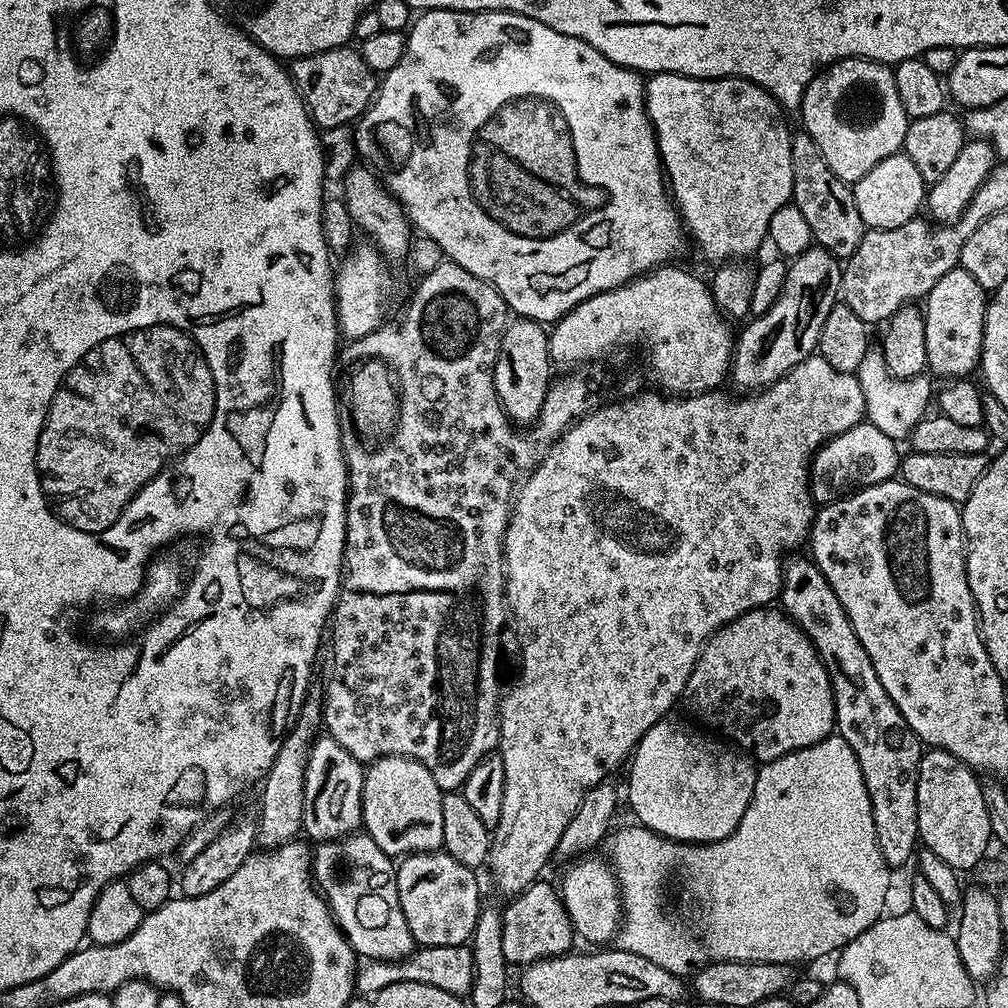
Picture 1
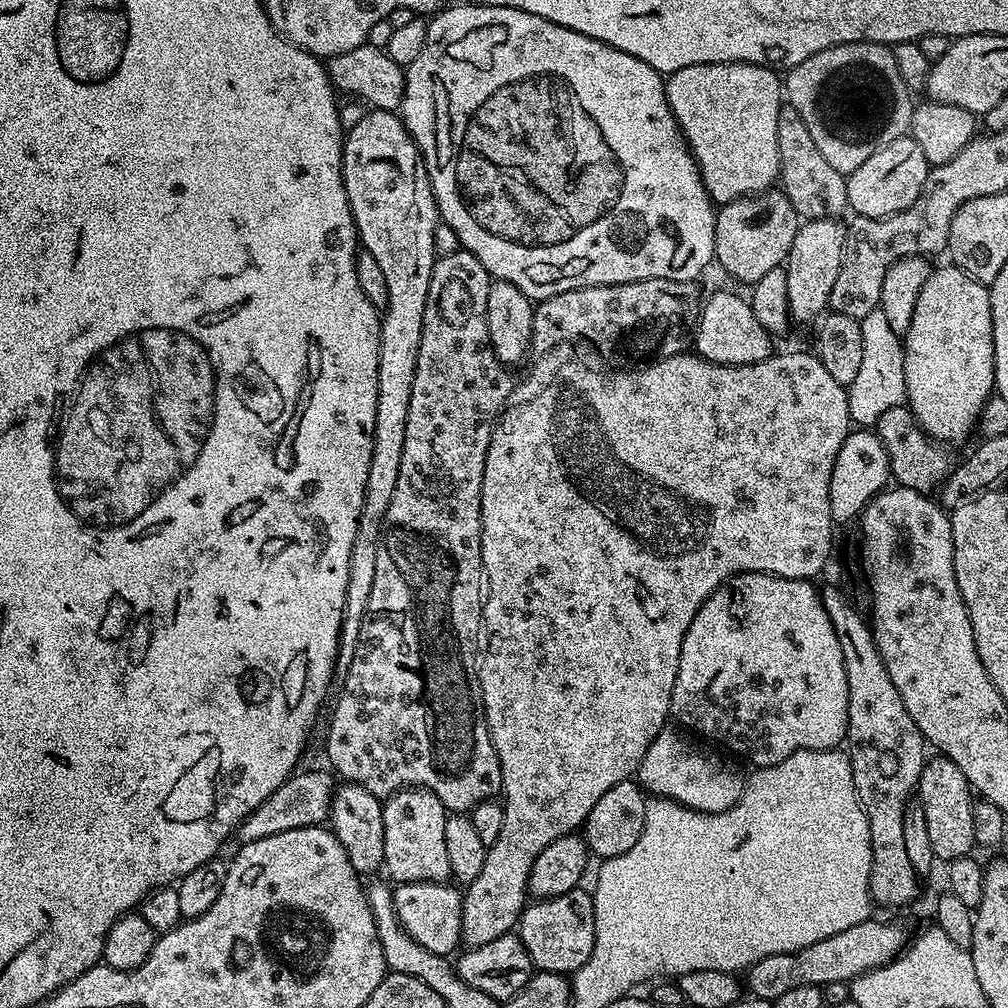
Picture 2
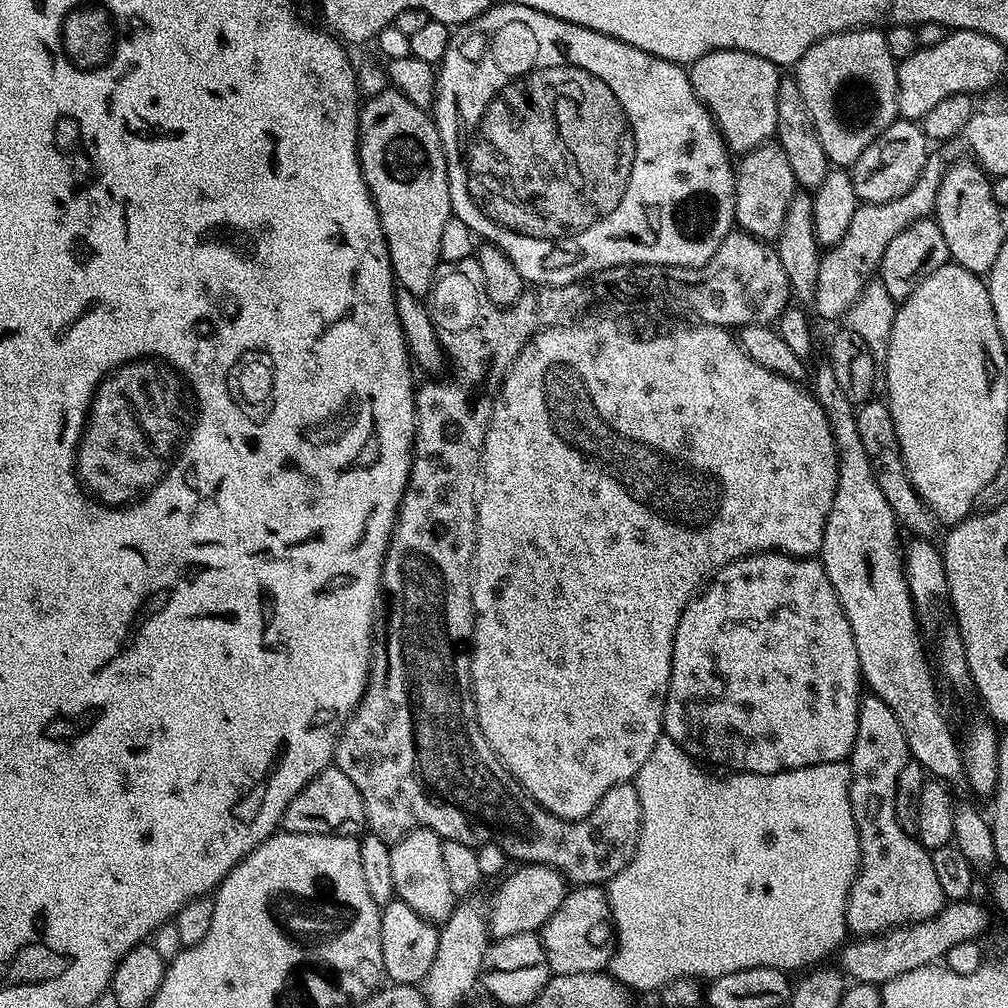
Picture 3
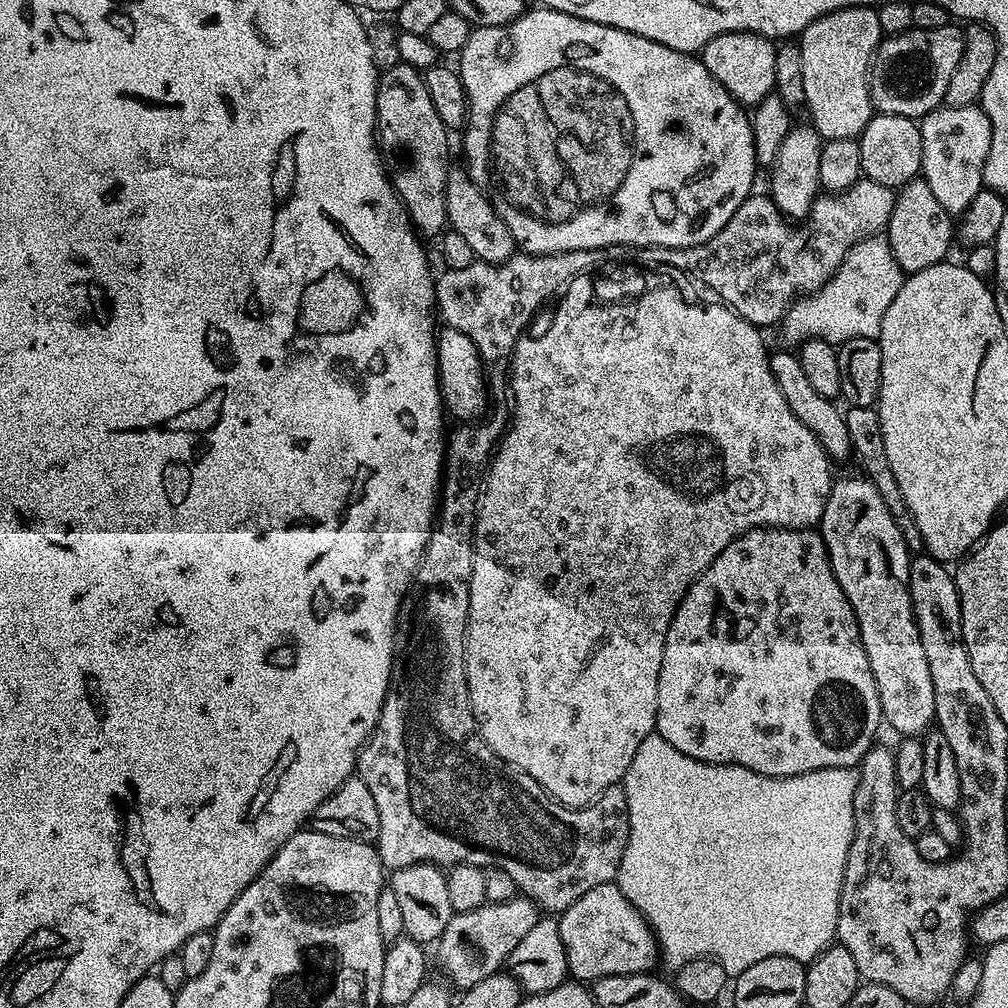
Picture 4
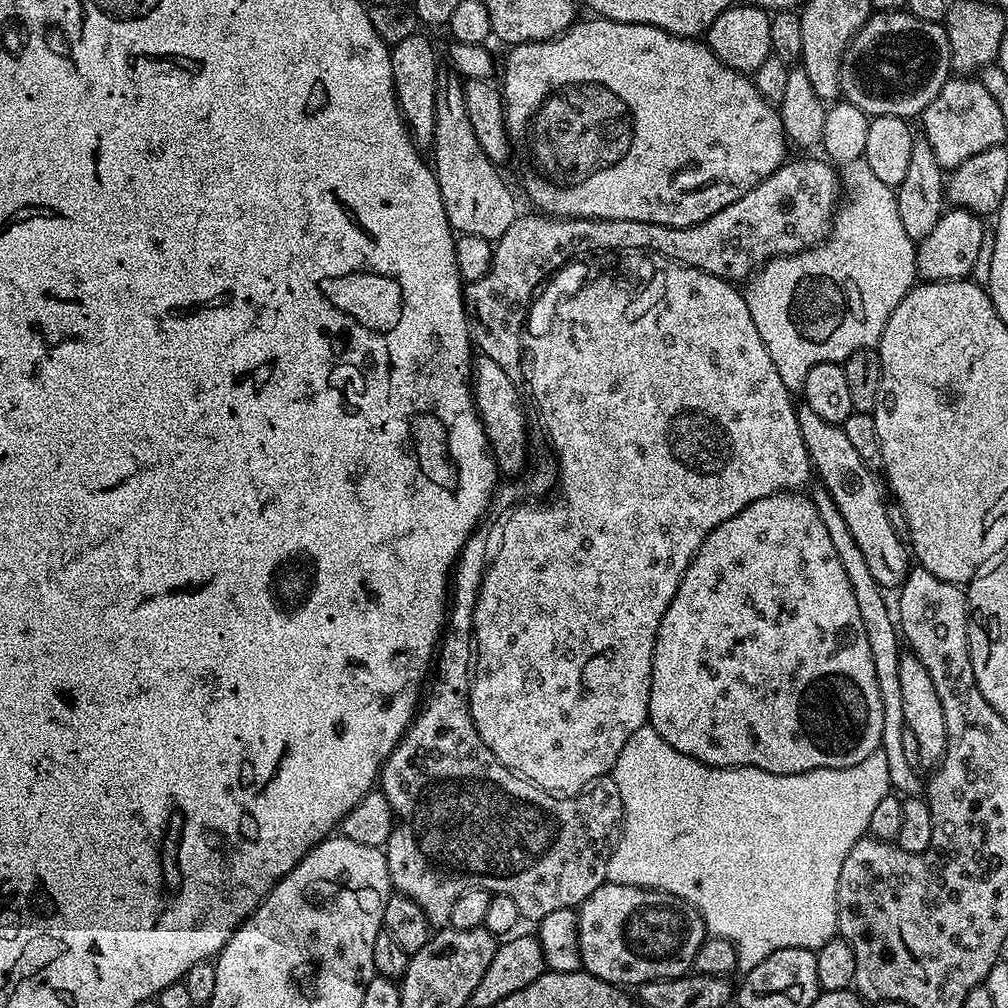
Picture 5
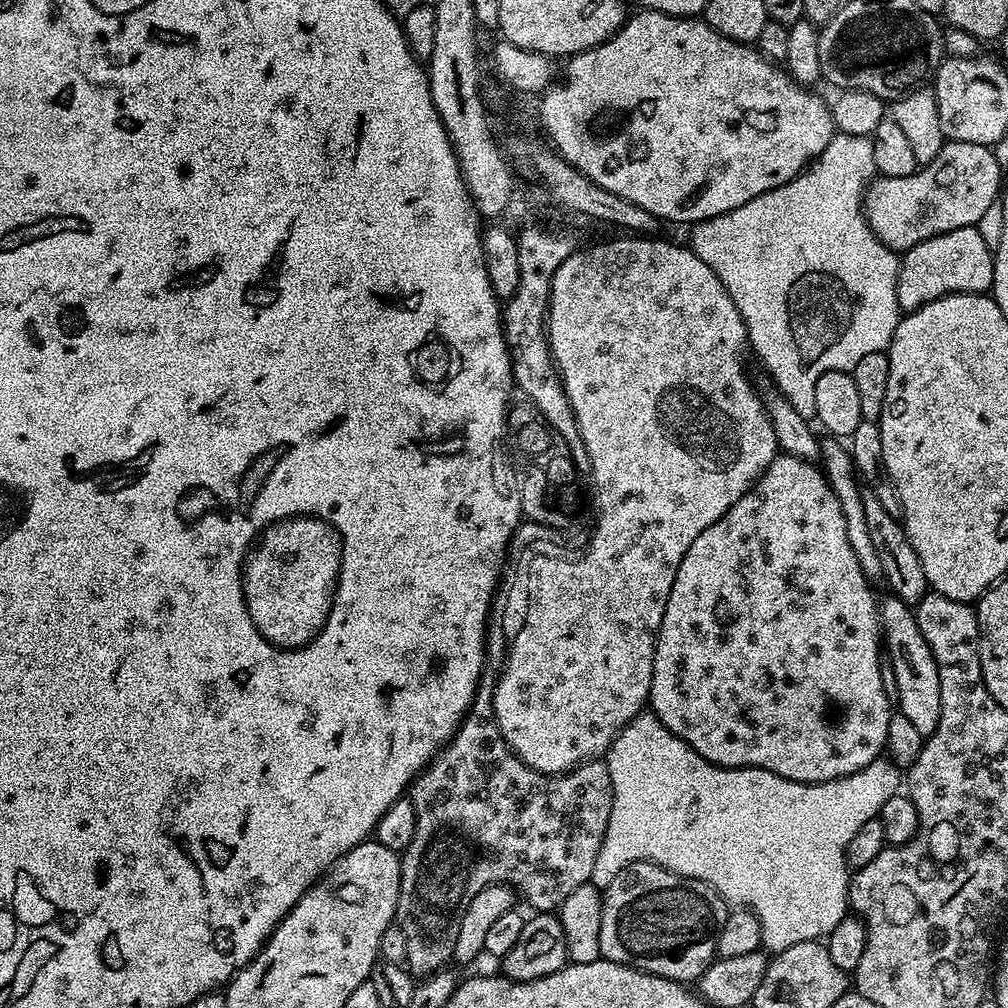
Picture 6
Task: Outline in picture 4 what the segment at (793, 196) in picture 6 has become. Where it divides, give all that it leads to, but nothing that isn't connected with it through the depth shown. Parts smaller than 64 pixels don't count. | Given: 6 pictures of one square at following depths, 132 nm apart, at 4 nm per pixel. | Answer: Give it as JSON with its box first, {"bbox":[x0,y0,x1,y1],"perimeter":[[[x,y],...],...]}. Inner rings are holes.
{"bbox":[782,234,905,346],"perimeter":[[[880,234],[868,236],[850,249],[842,266],[821,288],[799,297],[788,309],[782,321],[784,336],[792,346],[805,340],[825,340],[839,346],[850,338],[877,339],[882,318],[886,318],[886,310],[890,310],[890,302],[894,302],[905,279],[887,239]]]}

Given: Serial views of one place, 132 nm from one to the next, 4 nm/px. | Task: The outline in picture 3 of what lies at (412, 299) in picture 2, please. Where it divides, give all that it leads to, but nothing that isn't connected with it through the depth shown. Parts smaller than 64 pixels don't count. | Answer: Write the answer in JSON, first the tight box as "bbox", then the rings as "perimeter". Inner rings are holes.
{"bbox":[358,86,452,297],"perimeter":[[[389,86],[386,91],[377,96],[369,96],[363,101],[360,110],[360,138],[358,141],[360,149],[360,169],[364,175],[364,181],[368,187],[369,194],[376,204],[376,213],[380,219],[380,225],[384,231],[386,238],[386,246],[390,254],[390,262],[392,263],[392,275],[395,283],[410,290],[411,294],[418,297],[427,297],[432,282],[436,278],[436,269],[440,267],[442,261],[440,258],[440,247],[438,241],[442,239],[442,230],[446,226],[446,222],[452,217],[452,203],[450,202],[450,186],[448,185],[448,167],[446,166],[446,158],[444,157],[444,147],[440,141],[440,135],[436,129],[436,121],[425,109],[414,106],[414,102],[410,102],[410,98],[406,98],[406,94],[397,92],[395,88]]]}

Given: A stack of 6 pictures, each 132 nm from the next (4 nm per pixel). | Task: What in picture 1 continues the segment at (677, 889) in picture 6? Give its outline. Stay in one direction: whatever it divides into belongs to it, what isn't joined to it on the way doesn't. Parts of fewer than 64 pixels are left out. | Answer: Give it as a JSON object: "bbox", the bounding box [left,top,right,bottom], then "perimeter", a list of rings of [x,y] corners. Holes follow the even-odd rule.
{"bbox":[502,882,574,966],"perimeter":[[[537,882],[529,886],[524,892],[519,892],[517,896],[511,897],[507,901],[508,908],[503,909],[504,921],[502,922],[502,954],[509,965],[527,966],[545,960],[551,956],[563,956],[573,951],[574,933],[572,923],[566,912],[566,906],[560,900],[560,893],[555,887],[552,888],[545,882]]]}

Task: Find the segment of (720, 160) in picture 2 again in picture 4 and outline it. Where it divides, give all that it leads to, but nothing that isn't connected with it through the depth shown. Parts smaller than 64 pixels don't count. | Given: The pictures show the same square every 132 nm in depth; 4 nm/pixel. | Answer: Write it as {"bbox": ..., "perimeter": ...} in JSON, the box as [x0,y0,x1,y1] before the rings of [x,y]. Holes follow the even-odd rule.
{"bbox":[698,32,777,106],"perimeter":[[[727,32],[718,34],[718,38],[710,38],[710,42],[706,42],[706,46],[700,49],[698,59],[738,103],[755,106],[762,102],[762,98],[773,95],[776,86],[776,50],[777,45],[765,36],[753,32]]]}

